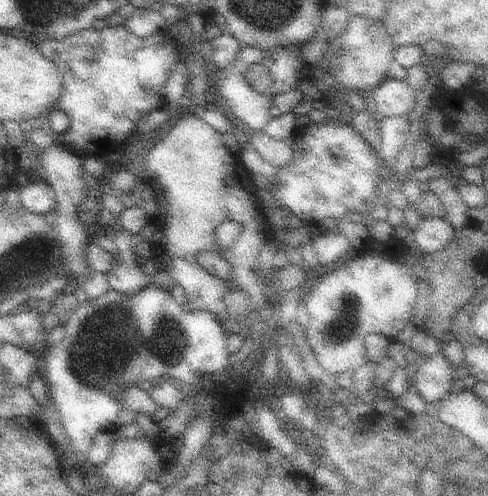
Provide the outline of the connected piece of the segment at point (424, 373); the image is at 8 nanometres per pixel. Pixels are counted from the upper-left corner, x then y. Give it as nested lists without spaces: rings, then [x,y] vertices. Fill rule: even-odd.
[[[443,352],[433,354],[431,358],[425,358],[413,376],[413,386],[419,392],[419,396],[429,402],[443,402],[449,396],[449,386],[453,384],[455,376],[461,370],[455,370],[449,360],[443,356]]]

